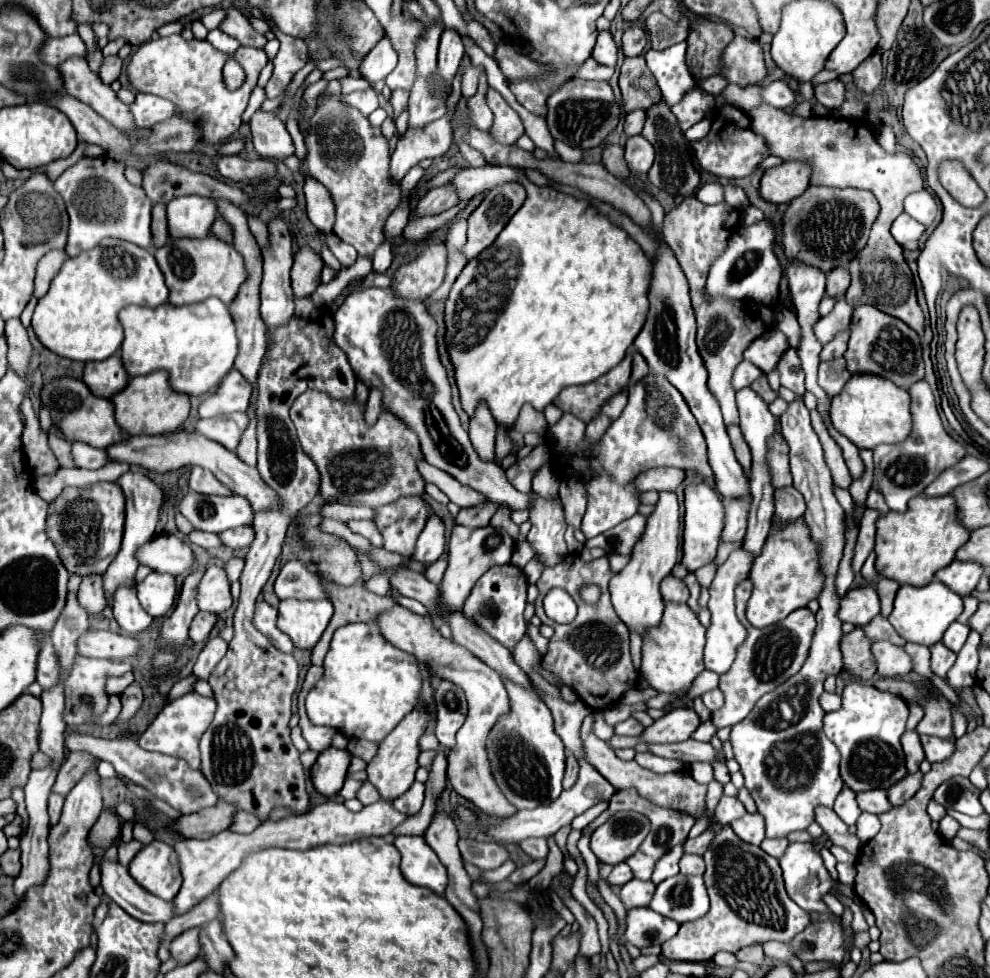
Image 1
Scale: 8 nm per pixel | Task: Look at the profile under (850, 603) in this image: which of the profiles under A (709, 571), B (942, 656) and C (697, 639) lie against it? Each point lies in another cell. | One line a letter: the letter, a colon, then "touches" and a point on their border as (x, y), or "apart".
A: apart
B: apart
C: apart

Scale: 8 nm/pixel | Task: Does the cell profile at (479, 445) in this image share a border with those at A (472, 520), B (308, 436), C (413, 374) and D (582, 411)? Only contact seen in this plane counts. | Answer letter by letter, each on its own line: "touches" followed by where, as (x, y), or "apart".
A: apart
B: apart
C: touches (476, 451)
D: apart

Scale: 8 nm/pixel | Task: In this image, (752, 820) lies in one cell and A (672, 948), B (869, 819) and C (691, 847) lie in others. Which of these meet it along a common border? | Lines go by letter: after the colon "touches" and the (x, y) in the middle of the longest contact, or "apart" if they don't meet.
A: touches (741, 838)
B: apart
C: apart

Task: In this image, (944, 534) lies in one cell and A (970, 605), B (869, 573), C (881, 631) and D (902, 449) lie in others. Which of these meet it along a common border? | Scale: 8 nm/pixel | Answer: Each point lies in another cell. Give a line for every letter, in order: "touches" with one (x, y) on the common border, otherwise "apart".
A: apart
B: touches (874, 563)
C: apart
D: touches (907, 505)

